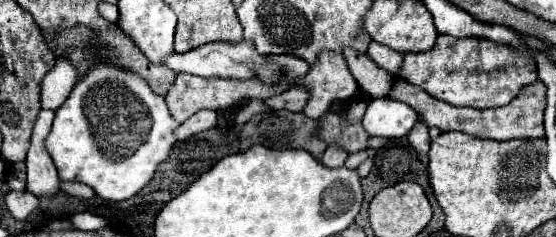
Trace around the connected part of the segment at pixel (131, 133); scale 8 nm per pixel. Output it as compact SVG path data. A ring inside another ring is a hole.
M98 63L79 79L69 99L55 111L53 129L45 139L45 149L51 155L61 181L79 181L89 185L105 201L123 201L137 195L151 181L157 165L167 159L175 143L173 131L177 125L179 123L171 117L165 99L155 95L137 73Z

